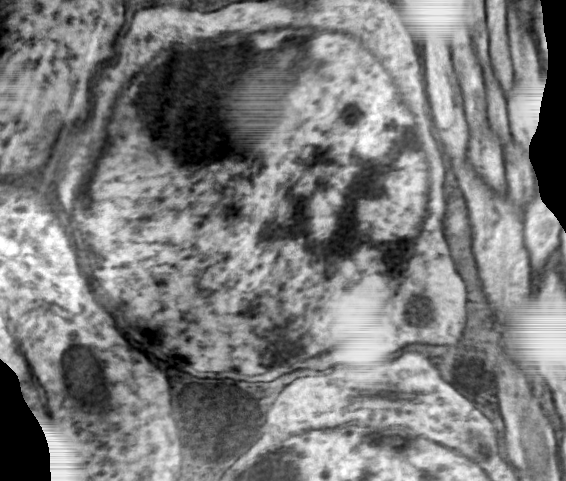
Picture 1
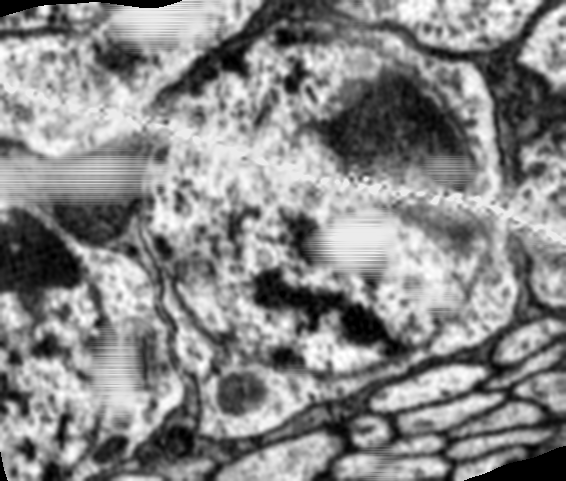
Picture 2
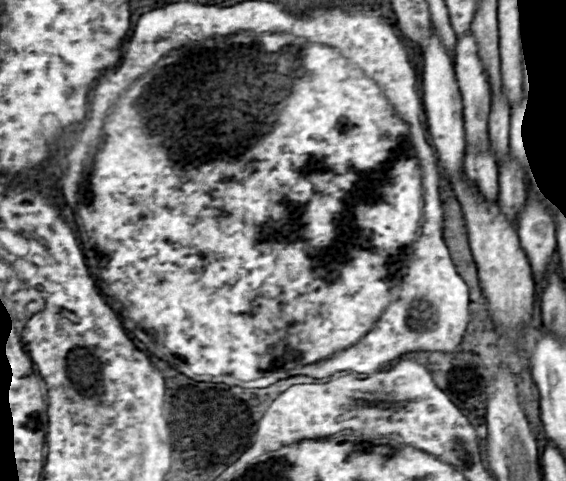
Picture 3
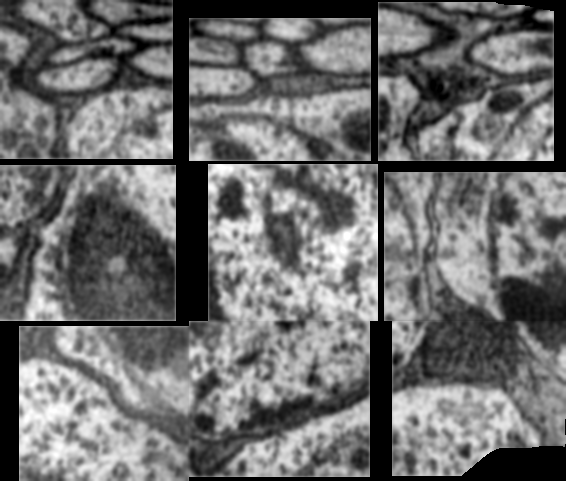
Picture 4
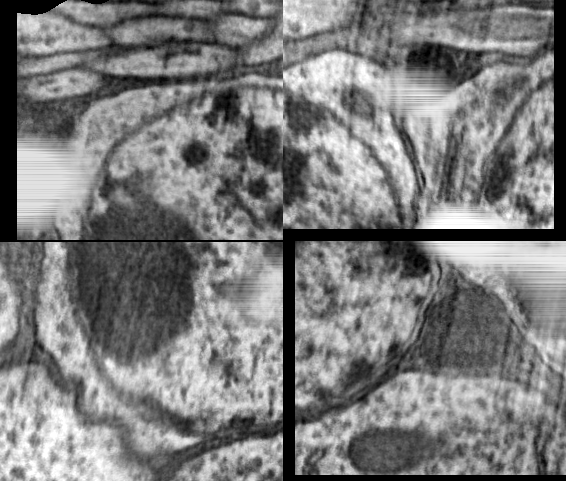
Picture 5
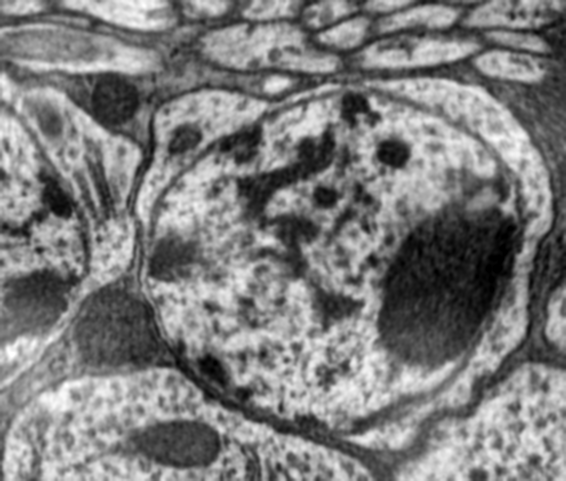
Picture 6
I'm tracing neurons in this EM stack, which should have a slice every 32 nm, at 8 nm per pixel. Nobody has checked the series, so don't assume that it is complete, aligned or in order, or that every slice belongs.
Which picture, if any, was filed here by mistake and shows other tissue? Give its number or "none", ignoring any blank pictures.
none

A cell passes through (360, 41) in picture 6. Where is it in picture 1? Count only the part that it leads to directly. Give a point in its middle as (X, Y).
(485, 156)

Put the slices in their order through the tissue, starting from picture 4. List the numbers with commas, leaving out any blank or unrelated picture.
4, 2, 3, 1, 5, 6

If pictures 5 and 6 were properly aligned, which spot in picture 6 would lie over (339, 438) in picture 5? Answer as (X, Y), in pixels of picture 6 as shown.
(227, 433)

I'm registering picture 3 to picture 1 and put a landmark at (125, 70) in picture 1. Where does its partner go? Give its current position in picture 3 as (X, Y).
(128, 73)

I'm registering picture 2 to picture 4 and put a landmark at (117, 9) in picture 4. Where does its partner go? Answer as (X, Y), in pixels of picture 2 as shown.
(504, 418)

